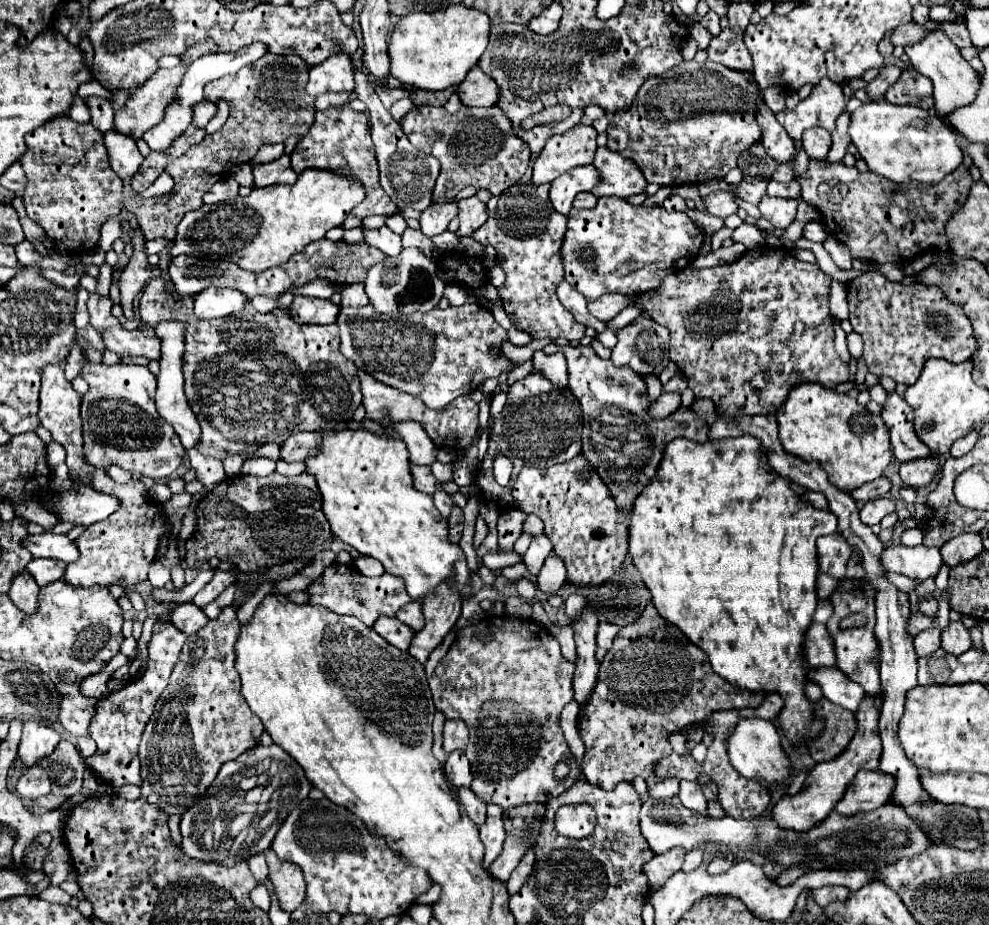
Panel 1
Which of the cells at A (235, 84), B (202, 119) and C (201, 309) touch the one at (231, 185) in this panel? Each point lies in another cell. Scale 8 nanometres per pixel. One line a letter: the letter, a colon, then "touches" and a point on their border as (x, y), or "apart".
A: touches (212, 186)
B: apart
C: apart

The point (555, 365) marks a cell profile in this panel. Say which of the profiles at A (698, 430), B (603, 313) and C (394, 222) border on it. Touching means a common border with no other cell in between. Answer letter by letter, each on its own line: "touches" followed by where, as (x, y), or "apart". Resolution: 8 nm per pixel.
A: touches (565, 362)
B: apart
C: apart

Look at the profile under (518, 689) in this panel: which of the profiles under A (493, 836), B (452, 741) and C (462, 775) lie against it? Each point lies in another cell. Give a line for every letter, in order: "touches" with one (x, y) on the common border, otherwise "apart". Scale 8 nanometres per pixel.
A: touches (496, 804)
B: touches (466, 726)
C: touches (470, 766)

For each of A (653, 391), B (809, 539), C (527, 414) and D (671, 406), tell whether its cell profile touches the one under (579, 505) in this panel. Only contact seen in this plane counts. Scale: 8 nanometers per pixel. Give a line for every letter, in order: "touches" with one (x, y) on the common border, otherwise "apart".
A: apart
B: touches (627, 536)
C: touches (547, 466)
D: apart

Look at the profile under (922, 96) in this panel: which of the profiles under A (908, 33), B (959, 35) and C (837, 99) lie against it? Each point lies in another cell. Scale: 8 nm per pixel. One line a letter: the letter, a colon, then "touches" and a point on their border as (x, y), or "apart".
A: apart
B: apart
C: apart

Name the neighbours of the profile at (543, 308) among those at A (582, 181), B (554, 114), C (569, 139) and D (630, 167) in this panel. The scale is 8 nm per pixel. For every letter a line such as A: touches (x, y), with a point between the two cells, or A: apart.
A: touches (552, 203)
B: apart
C: touches (539, 184)
D: apart

